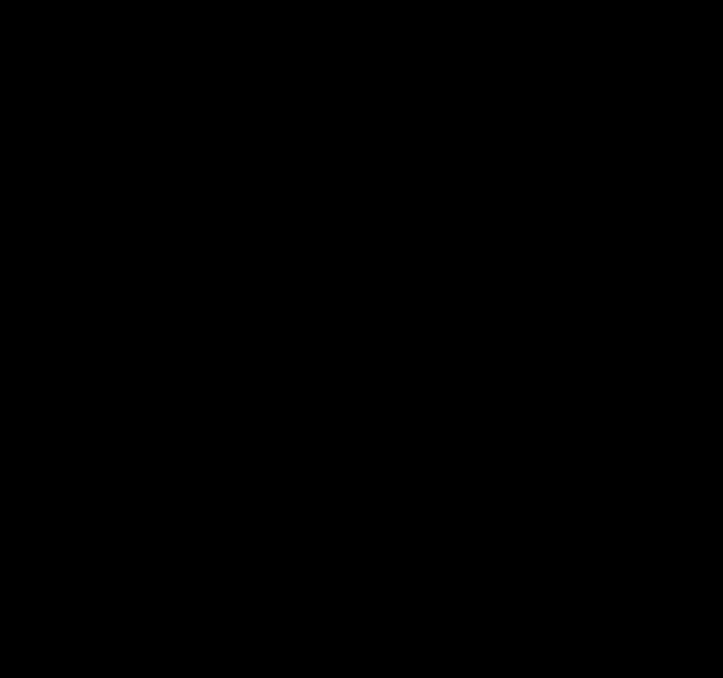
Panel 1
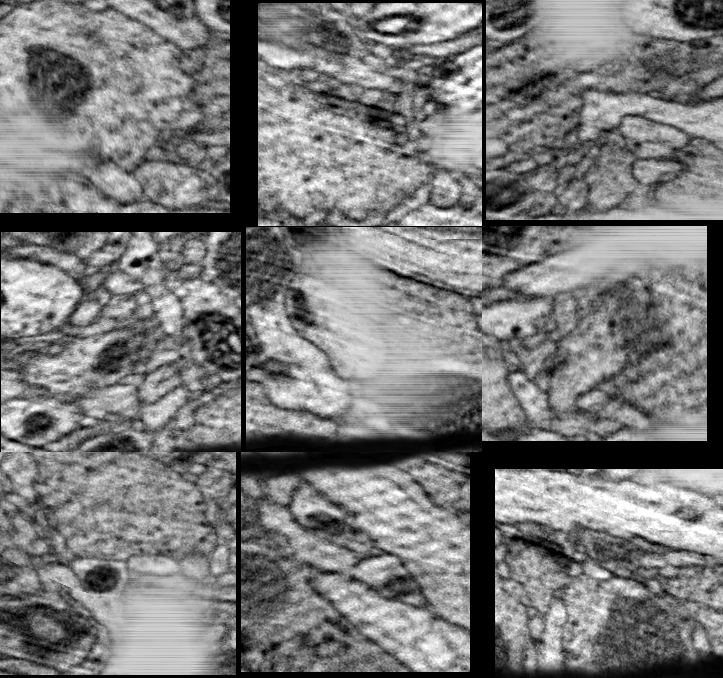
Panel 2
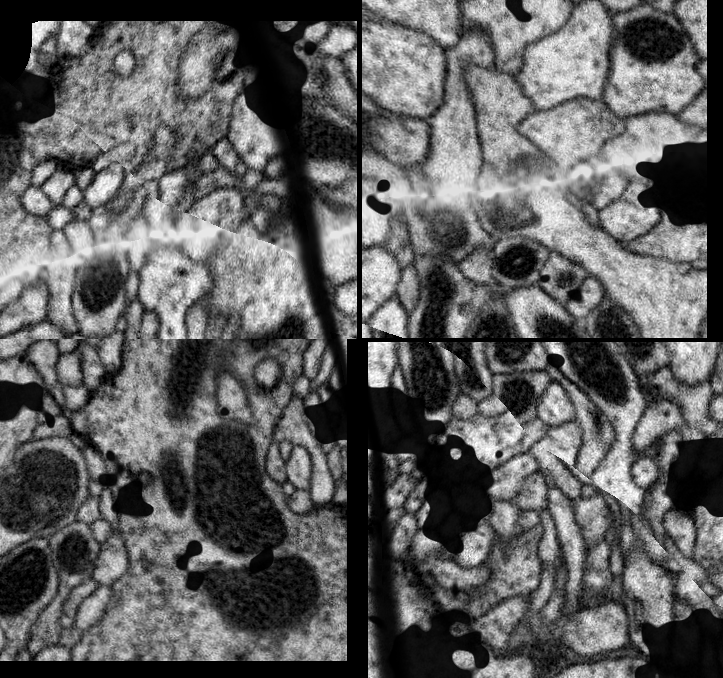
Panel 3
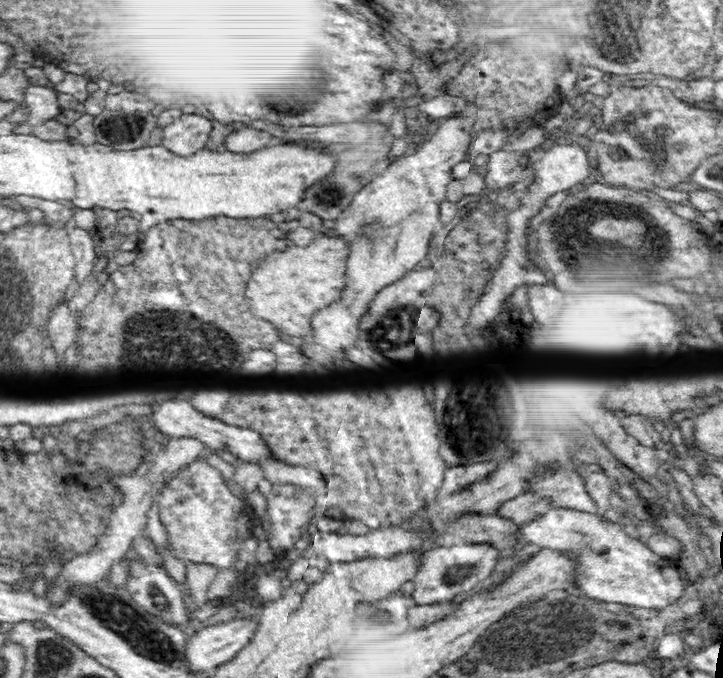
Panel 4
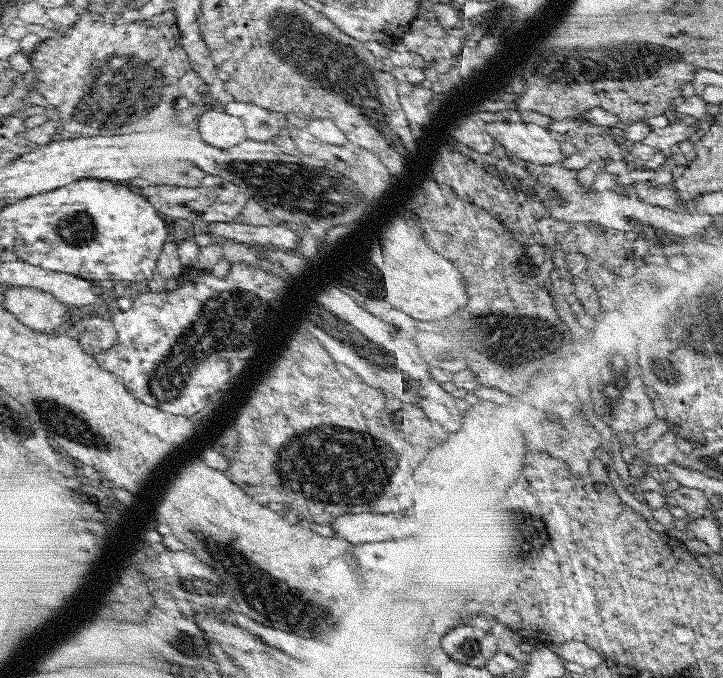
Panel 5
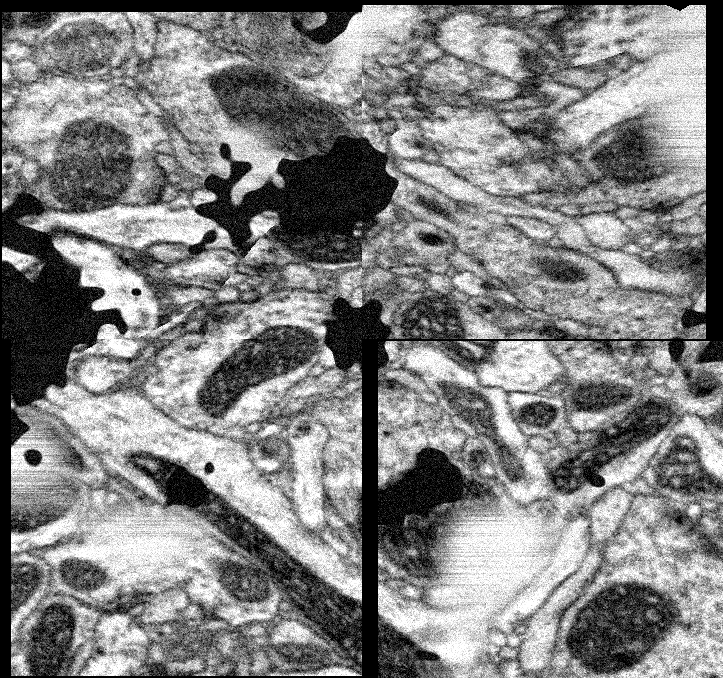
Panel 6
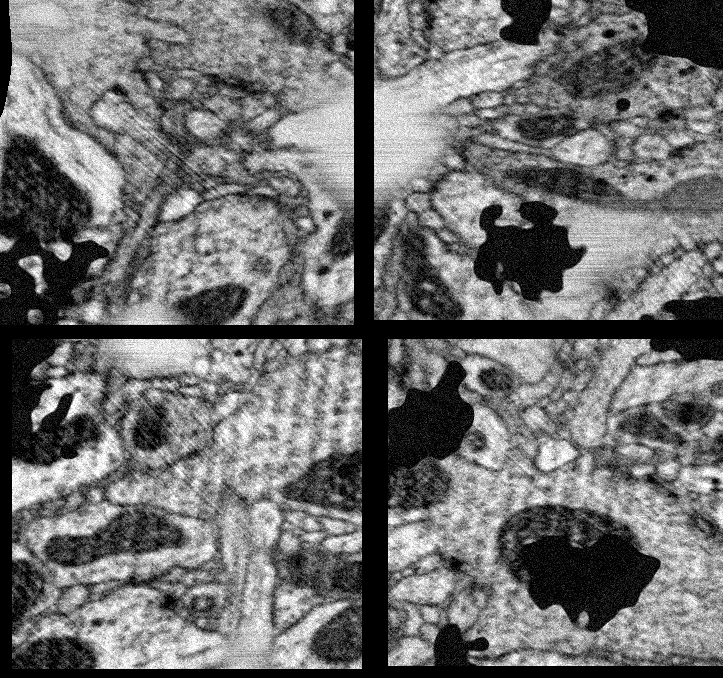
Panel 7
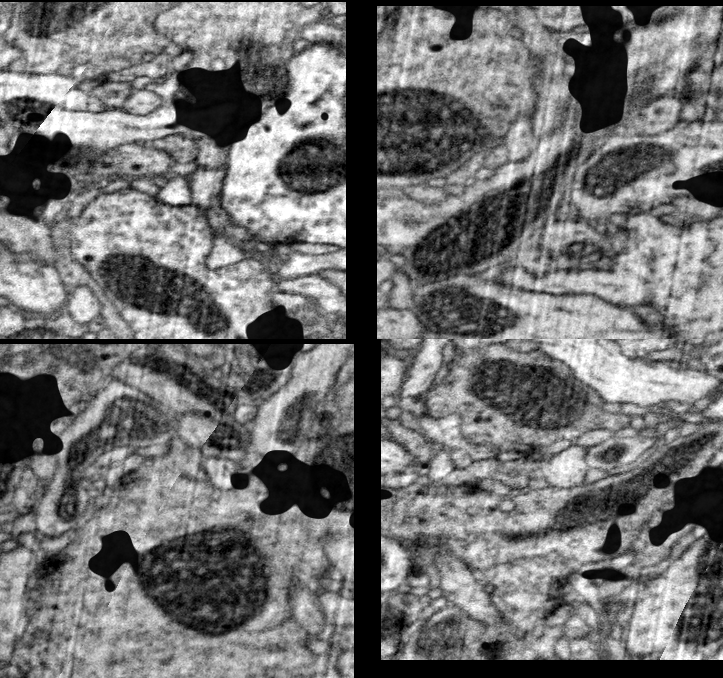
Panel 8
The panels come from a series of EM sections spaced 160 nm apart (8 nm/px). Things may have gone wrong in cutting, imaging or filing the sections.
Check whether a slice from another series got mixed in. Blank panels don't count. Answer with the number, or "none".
3

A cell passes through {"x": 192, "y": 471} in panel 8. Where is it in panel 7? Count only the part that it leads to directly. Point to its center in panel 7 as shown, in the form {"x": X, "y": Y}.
{"x": 634, "y": 315}

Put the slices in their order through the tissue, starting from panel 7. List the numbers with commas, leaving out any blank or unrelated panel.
7, 8, 6, 5, 2, 4

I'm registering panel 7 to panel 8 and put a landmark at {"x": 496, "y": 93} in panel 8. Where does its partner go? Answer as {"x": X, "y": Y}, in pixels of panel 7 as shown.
{"x": 275, "y": 451}

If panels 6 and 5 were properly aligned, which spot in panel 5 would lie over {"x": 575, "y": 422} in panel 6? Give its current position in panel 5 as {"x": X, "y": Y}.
{"x": 496, "y": 364}

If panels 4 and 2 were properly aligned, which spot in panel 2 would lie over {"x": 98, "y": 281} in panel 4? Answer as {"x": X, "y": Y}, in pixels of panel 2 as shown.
{"x": 532, "y": 610}

